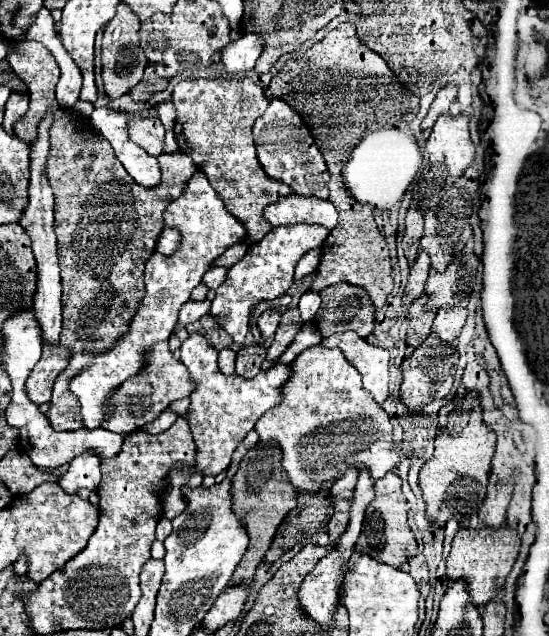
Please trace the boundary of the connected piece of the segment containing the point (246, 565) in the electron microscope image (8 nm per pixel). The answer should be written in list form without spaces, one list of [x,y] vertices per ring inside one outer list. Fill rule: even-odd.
[[[257,442],[247,452],[247,456],[241,460],[239,470],[237,470],[233,484],[231,484],[231,508],[233,508],[233,514],[239,516],[243,528],[247,530],[249,548],[247,548],[245,556],[241,558],[241,562],[237,564],[229,586],[243,584],[255,574],[255,568],[263,560],[263,556],[265,556],[265,552],[267,552],[267,548],[275,536],[277,526],[281,524],[285,514],[291,508],[295,508],[295,504],[297,504],[297,492],[289,484],[285,470],[281,466],[281,450],[273,444]]]

